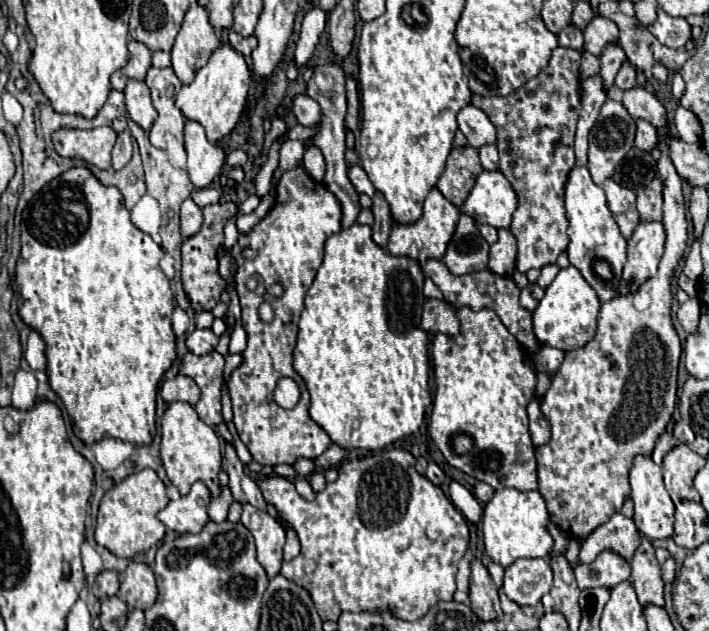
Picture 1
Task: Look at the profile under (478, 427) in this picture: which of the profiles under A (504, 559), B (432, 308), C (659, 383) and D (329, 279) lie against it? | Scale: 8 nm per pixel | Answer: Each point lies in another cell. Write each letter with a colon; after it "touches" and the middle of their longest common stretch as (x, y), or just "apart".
A: touches (516, 488)
B: touches (448, 334)
C: touches (536, 467)
D: touches (429, 351)

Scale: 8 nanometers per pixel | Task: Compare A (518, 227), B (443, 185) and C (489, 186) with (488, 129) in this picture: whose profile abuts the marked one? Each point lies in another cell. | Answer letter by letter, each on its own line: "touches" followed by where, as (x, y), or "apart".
A: touches (489, 119)
B: touches (472, 146)
C: apart

